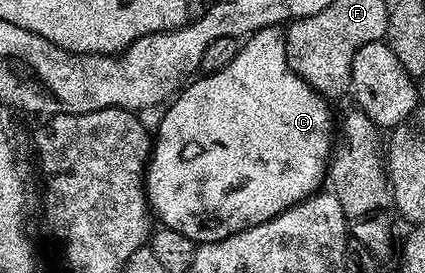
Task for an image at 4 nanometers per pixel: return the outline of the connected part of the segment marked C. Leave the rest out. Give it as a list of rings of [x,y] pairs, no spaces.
[[[281,28],[262,29],[258,33],[250,34],[241,42],[236,59],[232,59],[232,63],[228,63],[228,67],[191,80],[165,106],[165,109],[167,108],[166,114],[163,115],[162,122],[158,125],[158,133],[156,129],[156,136],[152,141],[152,156],[146,171],[146,196],[151,210],[155,214],[160,213],[161,224],[165,228],[180,231],[196,243],[205,243],[228,239],[240,231],[256,227],[276,215],[288,211],[293,205],[302,204],[306,198],[313,197],[323,188],[322,176],[325,178],[328,173],[328,162],[332,152],[330,105],[331,102],[327,98],[317,93],[300,75],[296,75],[296,71],[292,71],[292,67],[286,58],[286,38]]]

